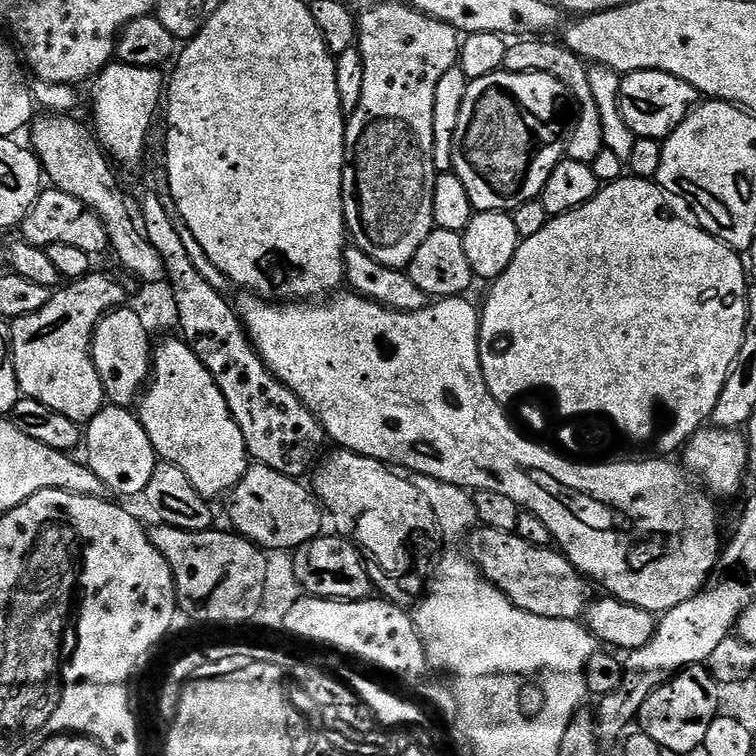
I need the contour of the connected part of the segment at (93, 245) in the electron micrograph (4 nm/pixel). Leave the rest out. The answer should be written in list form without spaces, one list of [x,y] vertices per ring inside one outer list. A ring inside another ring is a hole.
[[[48,186],[41,191],[34,206],[26,214],[23,224],[18,229],[19,235],[28,244],[48,249],[55,244],[62,246],[78,246],[86,255],[95,257],[96,252],[108,252],[108,229],[104,227],[99,214],[74,194],[66,194],[62,189]]]

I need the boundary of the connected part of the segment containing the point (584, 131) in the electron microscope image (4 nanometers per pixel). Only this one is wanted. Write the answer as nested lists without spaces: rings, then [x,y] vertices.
[[[520,38],[509,43],[504,59],[504,68],[510,72],[541,72],[556,76],[565,86],[570,86],[571,95],[580,103],[580,120],[574,124],[574,139],[566,149],[567,159],[591,165],[593,160],[605,149],[602,138],[602,126],[598,114],[598,102],[594,102],[594,94],[590,94],[588,68],[579,57],[573,55],[559,43],[546,44],[536,38]]]

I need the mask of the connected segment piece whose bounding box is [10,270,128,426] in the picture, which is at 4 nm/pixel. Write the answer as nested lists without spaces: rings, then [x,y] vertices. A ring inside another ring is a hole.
[[[93,270],[87,276],[65,283],[34,314],[11,321],[12,365],[21,397],[42,402],[76,424],[87,425],[106,406],[104,387],[92,365],[92,336],[101,316],[125,303],[128,292],[112,276]]]

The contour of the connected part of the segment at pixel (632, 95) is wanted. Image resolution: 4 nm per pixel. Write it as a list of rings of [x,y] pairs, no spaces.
[[[630,72],[620,81],[622,122],[626,122],[626,126],[638,138],[663,141],[685,120],[697,103],[697,93],[686,82],[665,72]]]

